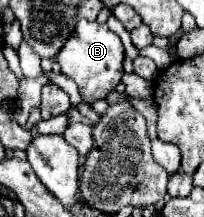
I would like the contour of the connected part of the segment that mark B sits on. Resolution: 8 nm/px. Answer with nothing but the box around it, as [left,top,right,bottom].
[54,20,124,104]

